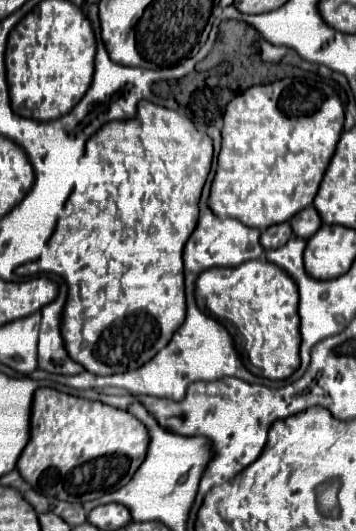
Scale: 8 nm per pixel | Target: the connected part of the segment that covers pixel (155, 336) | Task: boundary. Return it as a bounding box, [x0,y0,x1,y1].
[18,101,212,375]

